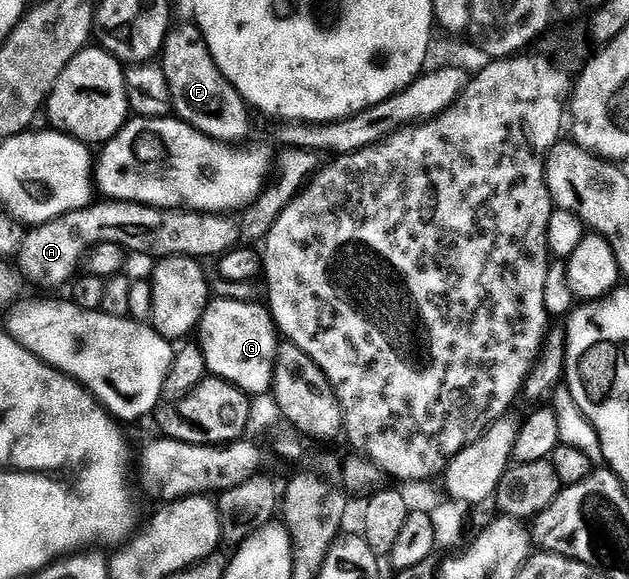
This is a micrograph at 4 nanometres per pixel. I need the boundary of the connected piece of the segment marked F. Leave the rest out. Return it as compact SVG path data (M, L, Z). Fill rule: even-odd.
M180 22L171 27L162 47L160 67L167 76L173 115L190 124L198 132L212 134L213 140L242 142L250 132L251 109L245 98L235 90L224 76L216 58L210 53L208 42L194 22Z

